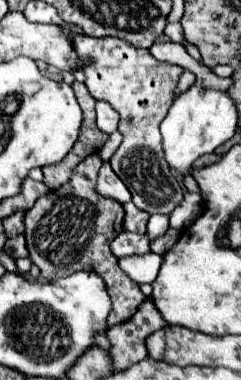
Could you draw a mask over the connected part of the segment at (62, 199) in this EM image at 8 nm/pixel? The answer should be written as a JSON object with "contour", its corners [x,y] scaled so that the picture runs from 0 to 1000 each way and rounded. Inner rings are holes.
{"contour":[[[378,408],[328,429],[295,476],[237,503],[212,503],[212,513],[154,524],[137,550],[104,561],[95,587],[120,676],[137,697],[162,703],[170,729],[245,734],[320,713],[386,713],[427,734],[427,745],[444,745],[469,797],[444,861],[477,861],[535,845],[610,782],[585,771],[577,750],[494,708],[485,682],[452,655],[461,634],[510,608],[510,539],[394,513],[394,476],[419,429],[411,408]]]}

